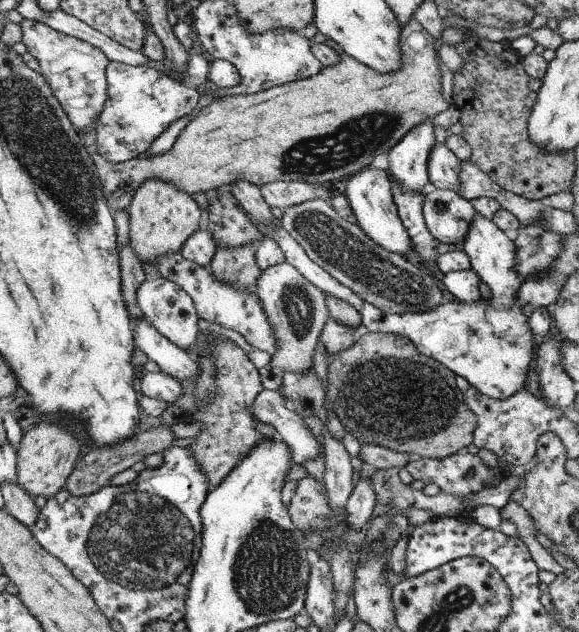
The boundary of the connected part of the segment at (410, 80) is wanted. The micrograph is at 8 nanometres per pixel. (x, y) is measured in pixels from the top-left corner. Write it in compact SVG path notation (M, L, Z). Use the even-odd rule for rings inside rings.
M414 18L402 26L401 69L393 73L383 75L373 71L363 63L355 61L353 57L345 55L338 44L332 42L330 46L339 53L337 65L324 67L309 79L272 87L256 94L226 96L209 103L187 124L177 136L173 147L166 153L151 155L149 158L143 154L135 159L114 164L105 161L99 152L95 153L94 150L91 157L95 162L97 177L101 181L101 191L109 209L112 212L128 213L134 193L149 179L172 183L179 191L193 195L197 191L210 193L235 181L247 181L255 187L263 187L273 181L301 181L311 184L331 181L341 184L348 177L357 175L361 169L369 167L377 155L387 153L397 145L411 128L449 108L441 90L441 71L433 39L429 39L421 51L407 47L407 34L417 29L421 29L421 25Z

